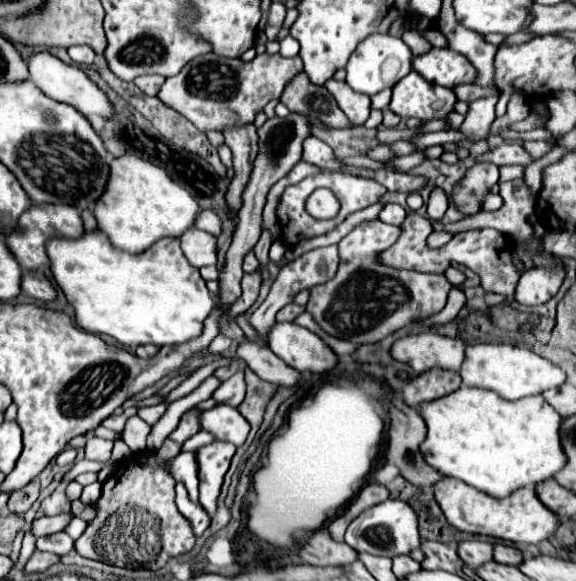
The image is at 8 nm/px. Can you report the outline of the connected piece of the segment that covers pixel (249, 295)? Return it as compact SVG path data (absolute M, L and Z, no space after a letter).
M260 272L244 274L244 278L242 278L242 296L240 296L240 300L230 308L230 316L228 316L228 318L234 318L234 316L246 312L246 310L256 302L258 290L260 290Z

